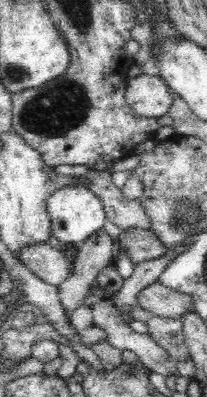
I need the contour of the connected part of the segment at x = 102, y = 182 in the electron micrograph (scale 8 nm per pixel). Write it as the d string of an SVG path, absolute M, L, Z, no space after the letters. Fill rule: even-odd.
M90 170L86 174L71 177L66 186L86 188L100 199L106 216L118 228L146 228L148 229L146 213L142 203L126 199L121 189L114 185L112 173Z

